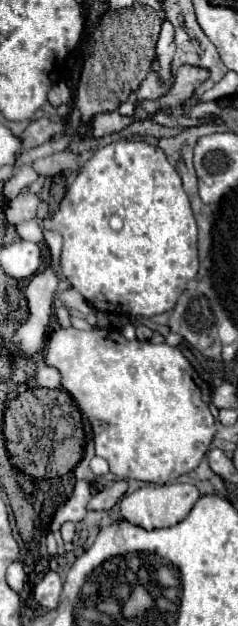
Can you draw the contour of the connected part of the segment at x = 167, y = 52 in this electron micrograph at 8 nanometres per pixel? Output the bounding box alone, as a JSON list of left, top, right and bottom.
[154,17,174,79]

